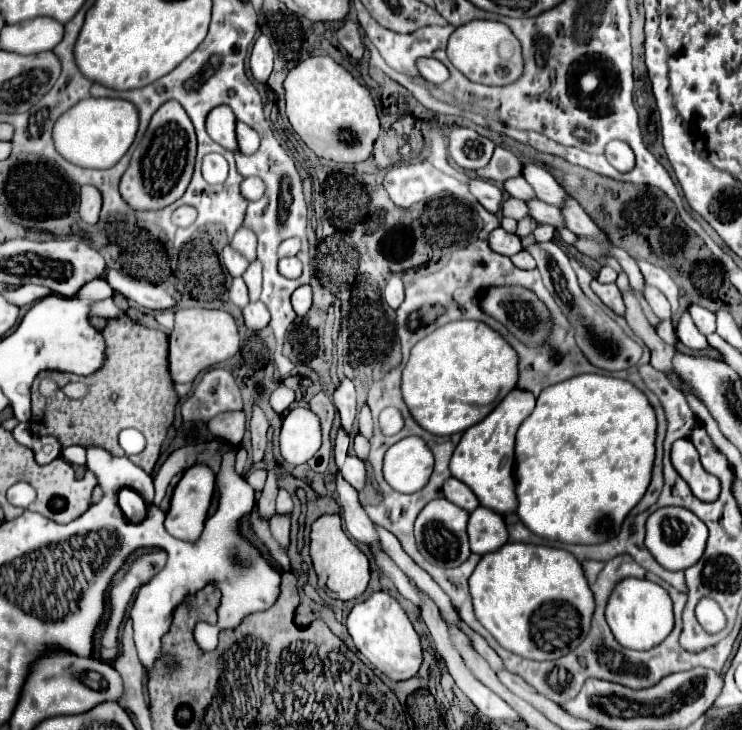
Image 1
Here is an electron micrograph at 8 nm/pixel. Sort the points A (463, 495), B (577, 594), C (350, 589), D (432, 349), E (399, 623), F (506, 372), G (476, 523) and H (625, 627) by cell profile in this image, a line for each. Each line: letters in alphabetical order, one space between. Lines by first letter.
A
B
C
D F
E
G
H

